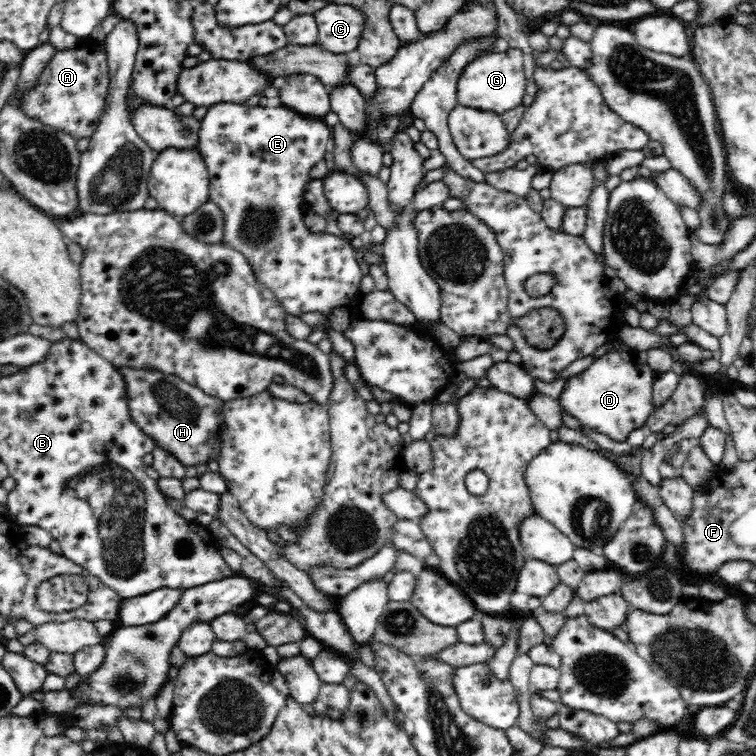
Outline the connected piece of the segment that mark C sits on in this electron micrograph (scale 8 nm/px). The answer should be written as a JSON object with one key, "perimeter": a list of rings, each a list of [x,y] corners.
{"perimeter":[[[332,4],[313,15],[323,50],[334,55],[347,55],[358,48],[366,28],[366,13],[350,4]]]}

